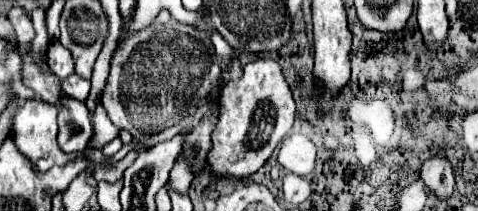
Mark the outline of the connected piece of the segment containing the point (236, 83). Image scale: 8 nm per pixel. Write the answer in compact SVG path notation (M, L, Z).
M274 59L250 61L240 79L226 81L220 97L220 121L212 133L208 165L214 175L232 175L242 179L256 173L292 129L296 115L292 91Z

